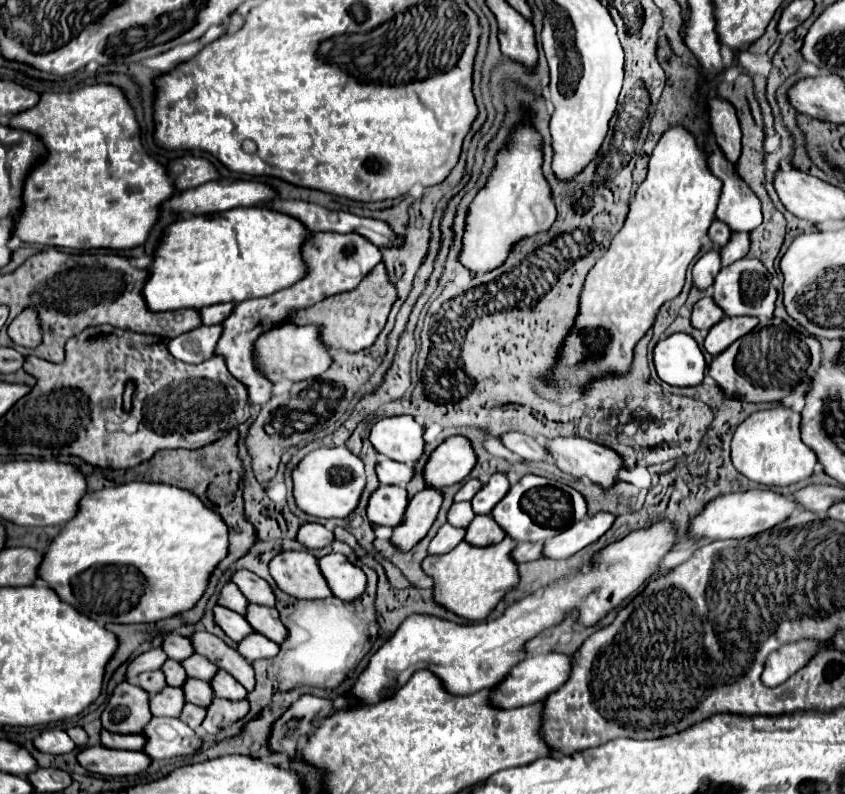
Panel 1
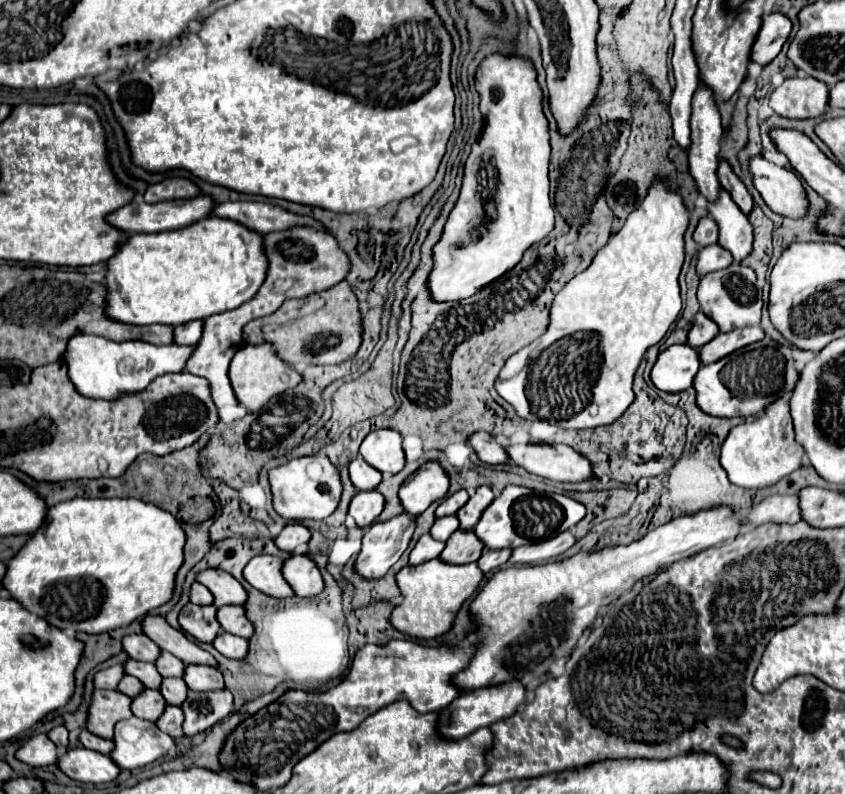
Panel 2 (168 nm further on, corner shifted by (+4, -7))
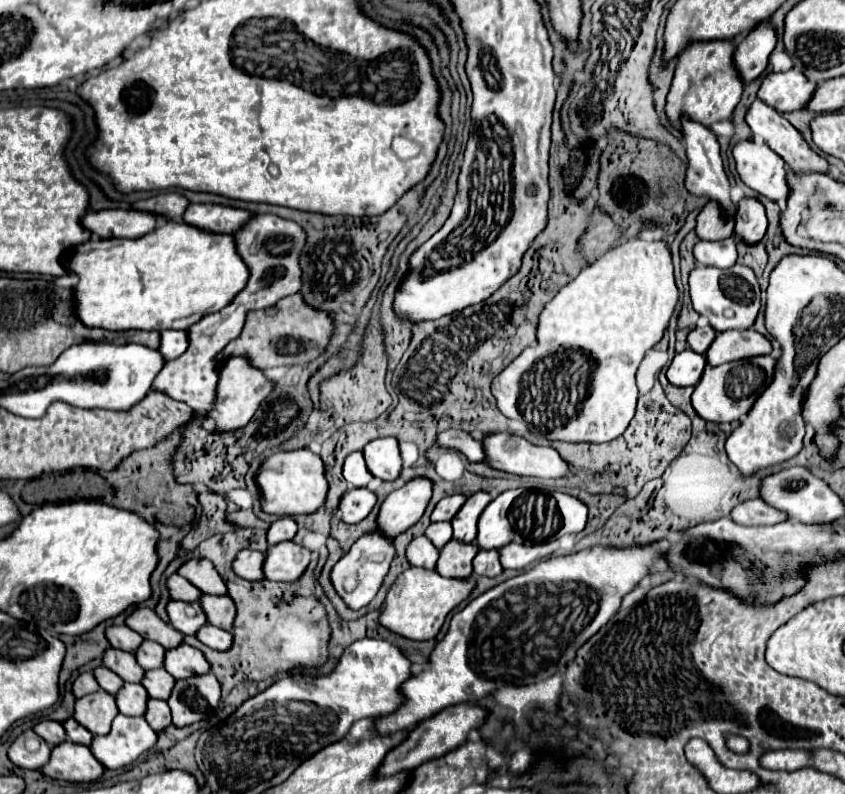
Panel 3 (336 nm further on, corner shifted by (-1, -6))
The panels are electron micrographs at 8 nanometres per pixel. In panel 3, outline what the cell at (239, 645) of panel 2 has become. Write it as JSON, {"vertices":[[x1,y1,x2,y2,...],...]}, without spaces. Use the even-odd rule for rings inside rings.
{"vertices":[[204,624,204,626,196,632,196,638,198,638,202,644,206,644,206,646,210,646,210,648,214,648,214,650,228,650,228,646,230,646,230,642,232,642,232,634,230,634,230,632,218,630,218,628,212,626,212,624]]}

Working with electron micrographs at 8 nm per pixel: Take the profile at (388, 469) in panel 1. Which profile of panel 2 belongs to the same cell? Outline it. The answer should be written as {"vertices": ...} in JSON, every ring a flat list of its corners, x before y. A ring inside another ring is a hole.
{"vertices":[[363,457,353,459,353,463,349,465,349,475,351,475,353,485,355,485,359,491,375,489,375,487,381,483,381,479,383,479,383,475,381,475,375,467,371,467]]}

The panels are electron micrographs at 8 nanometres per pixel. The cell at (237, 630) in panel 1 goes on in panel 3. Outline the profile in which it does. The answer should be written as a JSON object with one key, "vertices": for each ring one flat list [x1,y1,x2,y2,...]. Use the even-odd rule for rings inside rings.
{"vertices":[[170,600,166,606,170,624,182,634,196,634,206,624,206,616,198,602,176,602]]}

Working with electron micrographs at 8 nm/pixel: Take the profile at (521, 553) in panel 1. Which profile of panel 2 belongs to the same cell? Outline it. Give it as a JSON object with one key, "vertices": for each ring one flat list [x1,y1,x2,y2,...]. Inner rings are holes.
{"vertices":[[485,549,483,555,481,555,481,559,479,559,477,563,479,563,481,571,489,573,489,571,493,571,493,569,503,567,503,565,509,561,509,557,511,557,511,549,497,549,497,551]]}

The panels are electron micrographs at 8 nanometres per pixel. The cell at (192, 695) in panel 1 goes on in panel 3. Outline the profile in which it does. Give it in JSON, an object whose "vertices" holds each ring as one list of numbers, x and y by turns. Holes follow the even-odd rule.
{"vertices":[[162,668,144,670,140,684,146,688,150,698,166,700,170,696,170,690,174,688,174,678,170,678,170,674,166,674,166,670,162,670]]}

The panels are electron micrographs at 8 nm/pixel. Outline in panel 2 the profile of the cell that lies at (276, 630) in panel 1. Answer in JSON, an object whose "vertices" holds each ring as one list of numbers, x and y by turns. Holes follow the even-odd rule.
{"vertices":[[225,605,217,611,217,619,219,619,223,631,227,631,227,633,233,633,233,635,239,635,245,639,251,639,255,635,255,627,247,617,245,607]]}

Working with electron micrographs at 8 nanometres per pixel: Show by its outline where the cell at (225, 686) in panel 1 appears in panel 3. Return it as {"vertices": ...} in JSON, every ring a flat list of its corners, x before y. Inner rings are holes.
{"vertices":[[180,644,172,650,166,650,164,668,176,680,182,680,182,678,190,678,194,674,206,674,210,670,210,664,206,662,206,658,200,650,188,646,188,644]]}

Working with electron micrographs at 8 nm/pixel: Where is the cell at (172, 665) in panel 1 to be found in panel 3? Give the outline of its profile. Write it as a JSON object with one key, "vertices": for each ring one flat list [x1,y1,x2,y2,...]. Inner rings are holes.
{"vertices":[[108,648,102,656,102,664,118,674,124,682,140,682,144,670,134,662,132,652,122,652,116,648]]}

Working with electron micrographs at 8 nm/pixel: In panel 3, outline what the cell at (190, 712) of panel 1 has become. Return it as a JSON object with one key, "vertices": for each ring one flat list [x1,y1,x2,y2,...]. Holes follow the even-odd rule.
{"vertices":[[148,698,150,702,146,704,146,722,158,732,158,730,164,730,166,726,172,724,172,718,170,718,170,708,166,706,164,700,154,700,154,698]]}

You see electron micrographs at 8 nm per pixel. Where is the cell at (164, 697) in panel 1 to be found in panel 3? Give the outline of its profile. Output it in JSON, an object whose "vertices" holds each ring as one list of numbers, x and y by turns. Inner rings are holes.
{"vertices":[[130,682,122,684,122,688,118,690,118,694,114,698,116,698,116,706,118,706,120,714,144,716,148,694,140,684,130,684]]}

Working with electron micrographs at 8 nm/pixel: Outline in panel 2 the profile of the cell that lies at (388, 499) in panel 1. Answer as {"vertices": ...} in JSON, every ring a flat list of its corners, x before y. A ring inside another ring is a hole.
{"vertices":[[359,491,349,505,349,515,355,519,359,527,369,527,377,521,383,509,385,497,379,491]]}

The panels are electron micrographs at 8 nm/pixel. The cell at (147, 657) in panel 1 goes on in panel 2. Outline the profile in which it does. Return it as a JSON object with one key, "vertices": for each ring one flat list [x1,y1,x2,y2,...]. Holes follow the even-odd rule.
{"vertices":[[113,665,109,669,97,671,95,675,95,689,117,689,117,683,125,677,123,665]]}

